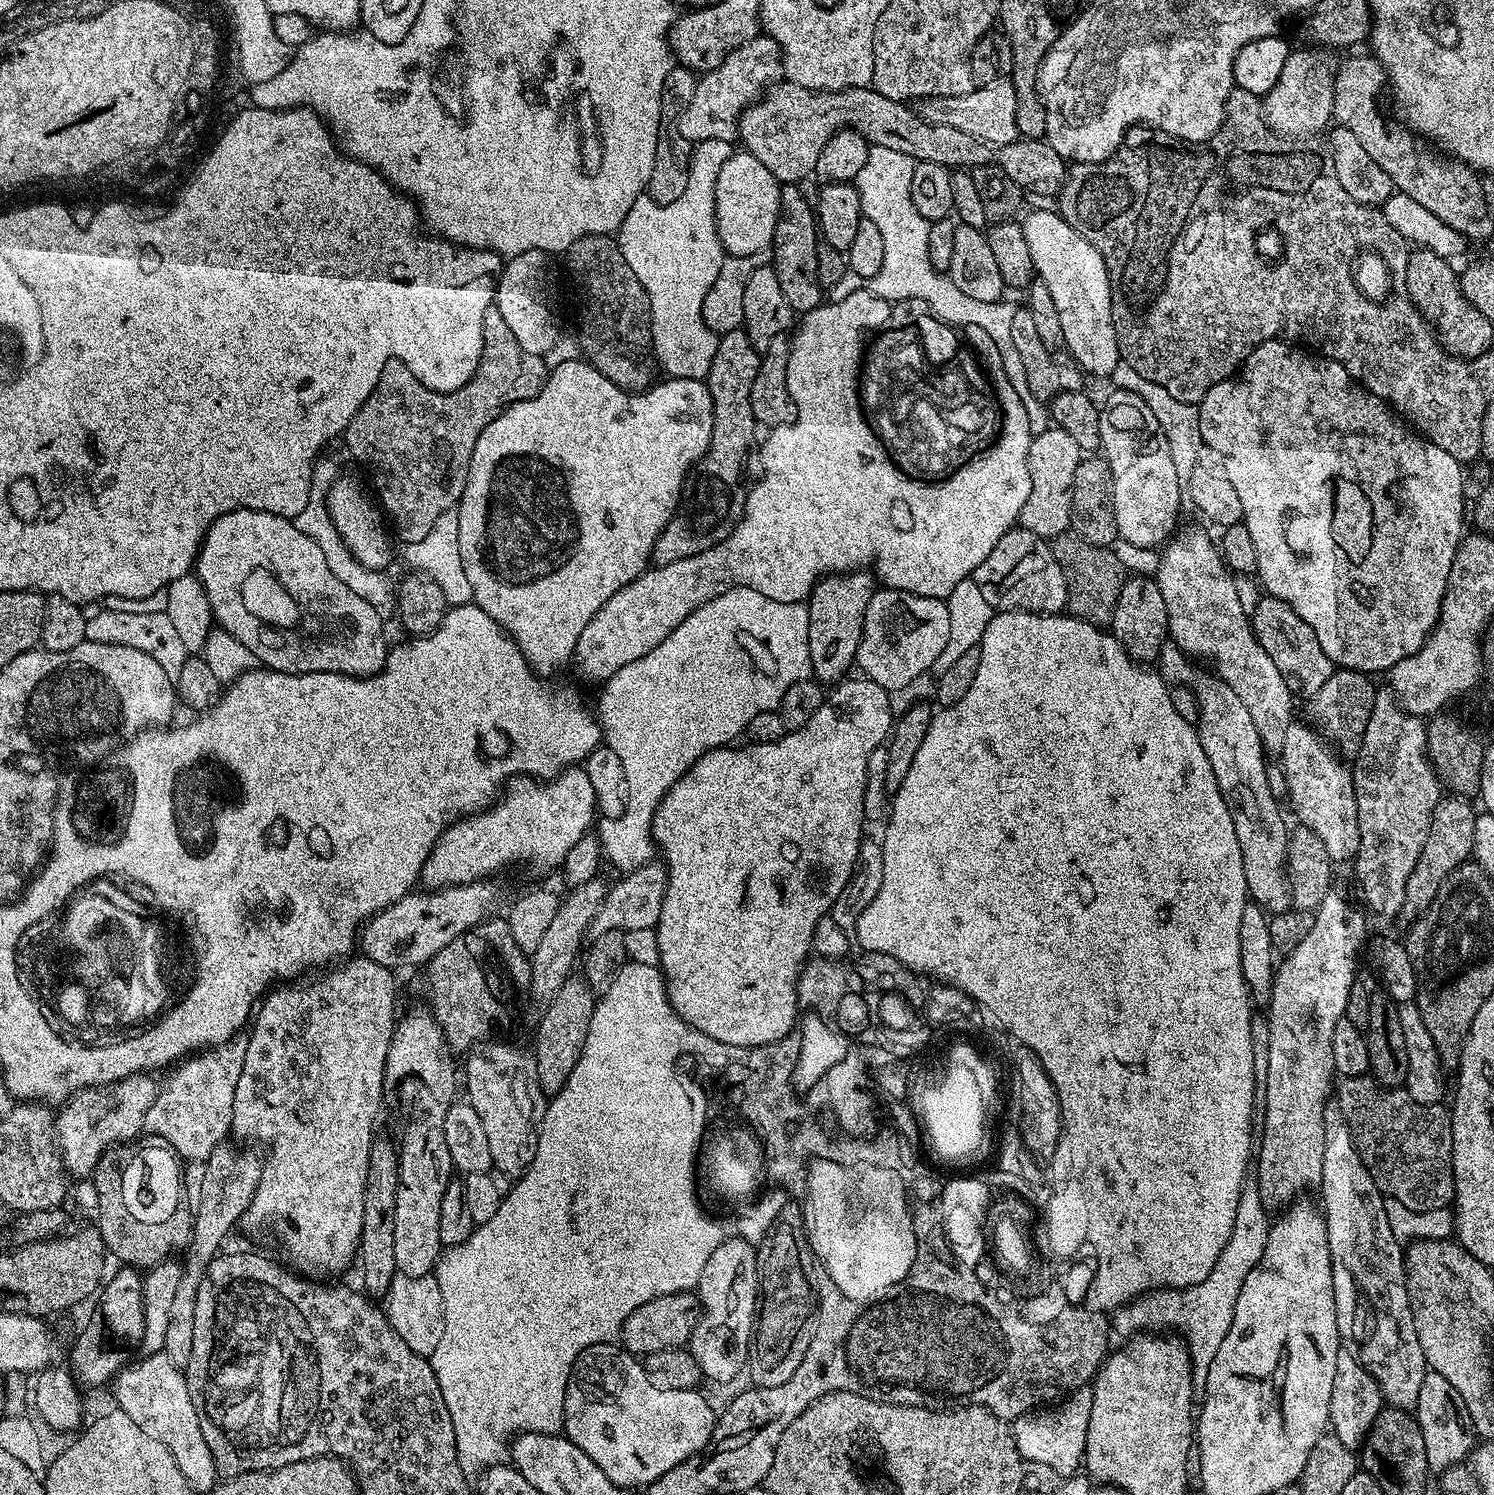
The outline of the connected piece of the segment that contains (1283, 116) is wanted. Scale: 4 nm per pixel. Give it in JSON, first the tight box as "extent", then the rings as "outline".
{"extent":[1262,46,1338,138],"outline":[[[1323,46],[1307,47],[1300,48],[1297,52],[1296,49],[1289,51],[1286,67],[1278,82],[1274,82],[1274,90],[1270,90],[1262,98],[1264,121],[1272,131],[1279,132],[1281,136],[1312,138],[1320,134],[1324,127],[1327,129],[1333,119],[1334,82],[1338,60]]]}

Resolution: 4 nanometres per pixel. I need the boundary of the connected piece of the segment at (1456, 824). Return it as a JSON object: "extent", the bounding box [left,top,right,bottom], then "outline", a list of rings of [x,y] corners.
{"extent":[1399,794,1478,922],"outline":[[[1444,794],[1441,795],[1438,806],[1434,806],[1426,846],[1422,846],[1422,854],[1418,854],[1418,862],[1414,866],[1414,874],[1410,874],[1410,882],[1406,882],[1406,898],[1399,915],[1401,921],[1412,922],[1423,916],[1424,911],[1436,900],[1448,875],[1471,857],[1474,822],[1478,815],[1477,809],[1472,809],[1472,803],[1473,801],[1465,796]]]}

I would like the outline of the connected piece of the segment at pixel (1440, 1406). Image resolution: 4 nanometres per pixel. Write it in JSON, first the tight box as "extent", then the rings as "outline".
{"extent":[1414,1370,1474,1473],"outline":[[[1433,1370],[1425,1374],[1422,1390],[1418,1390],[1414,1415],[1416,1421],[1420,1423],[1422,1438],[1426,1442],[1428,1466],[1433,1473],[1443,1473],[1444,1469],[1461,1463],[1471,1453],[1474,1439],[1472,1440],[1473,1433],[1470,1431],[1472,1422],[1466,1402],[1442,1374]]]}

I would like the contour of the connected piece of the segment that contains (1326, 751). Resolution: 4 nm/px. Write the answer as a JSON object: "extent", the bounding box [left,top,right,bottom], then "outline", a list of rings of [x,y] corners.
{"extent":[1278,722,1360,862],"outline":[[[1307,722],[1290,724],[1286,732],[1284,751],[1279,754],[1278,760],[1284,769],[1286,800],[1292,803],[1292,812],[1300,819],[1297,821],[1303,827],[1314,830],[1314,834],[1318,834],[1318,838],[1322,838],[1322,842],[1326,846],[1326,854],[1330,854],[1333,862],[1351,861],[1360,845],[1358,806],[1354,794],[1351,767],[1341,759],[1336,749]]]}

